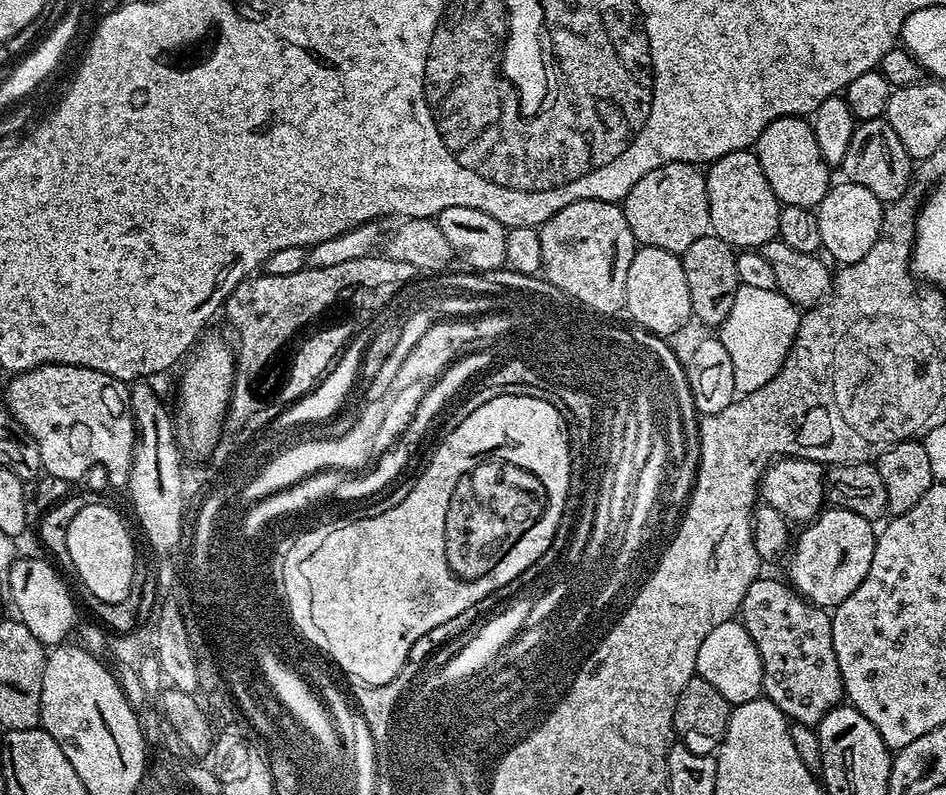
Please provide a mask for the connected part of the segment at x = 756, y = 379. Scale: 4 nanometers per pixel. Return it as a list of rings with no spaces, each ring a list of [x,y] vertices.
[[[744,285],[736,289],[730,314],[719,327],[718,339],[728,352],[737,385],[759,386],[777,373],[792,347],[799,317],[795,305],[789,303],[779,291],[759,290]]]

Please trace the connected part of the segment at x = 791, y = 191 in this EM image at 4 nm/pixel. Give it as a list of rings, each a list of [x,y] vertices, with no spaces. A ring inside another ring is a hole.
[[[783,116],[771,120],[756,139],[754,151],[762,166],[762,174],[766,174],[766,182],[770,182],[781,205],[793,204],[811,209],[819,206],[830,187],[830,166],[822,158],[818,138],[814,138],[812,125],[805,117]]]

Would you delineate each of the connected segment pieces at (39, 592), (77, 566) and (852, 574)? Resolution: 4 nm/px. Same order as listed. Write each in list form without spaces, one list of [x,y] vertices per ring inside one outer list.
[[[24,556],[17,557],[6,573],[6,579],[8,579],[12,600],[17,610],[15,612],[17,617],[24,625],[29,627],[30,634],[33,634],[34,638],[38,638],[40,642],[45,644],[45,647],[53,648],[65,643],[71,637],[69,634],[75,631],[79,618],[76,612],[76,604],[65,582],[59,576],[61,573],[47,559],[44,560],[40,558],[24,558]]]
[[[89,502],[70,522],[70,530],[66,534],[66,546],[70,546],[70,558],[74,572],[80,575],[82,583],[88,587],[88,596],[102,598],[107,604],[123,604],[132,592],[132,579],[136,576],[136,548],[132,545],[132,532],[128,524],[108,504]]]
[[[829,507],[801,532],[804,533],[797,540],[795,537],[787,557],[787,579],[808,603],[815,604],[817,608],[835,610],[843,600],[850,598],[850,594],[854,594],[854,590],[858,590],[862,578],[866,578],[870,562],[874,562],[877,529],[873,521],[850,510]]]

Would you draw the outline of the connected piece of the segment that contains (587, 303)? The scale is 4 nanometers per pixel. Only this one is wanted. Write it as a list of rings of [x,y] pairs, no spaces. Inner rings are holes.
[[[579,200],[570,206],[566,206],[562,210],[558,210],[545,224],[539,225],[540,237],[542,238],[542,272],[547,281],[560,288],[569,296],[570,300],[577,305],[583,306],[585,309],[593,308],[599,314],[606,314],[612,308],[612,303],[619,301],[624,294],[624,286],[626,284],[626,274],[630,270],[630,262],[634,258],[638,247],[634,234],[630,230],[630,226],[624,217],[624,209],[619,203],[610,200]]]

